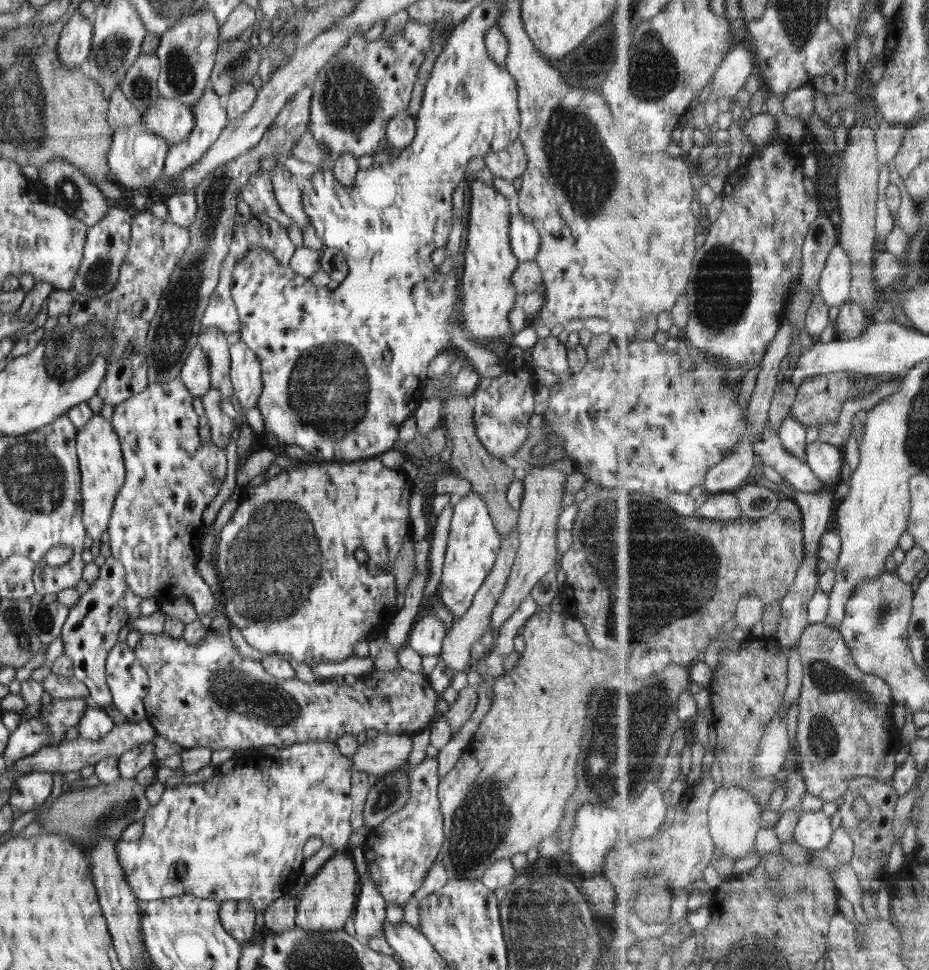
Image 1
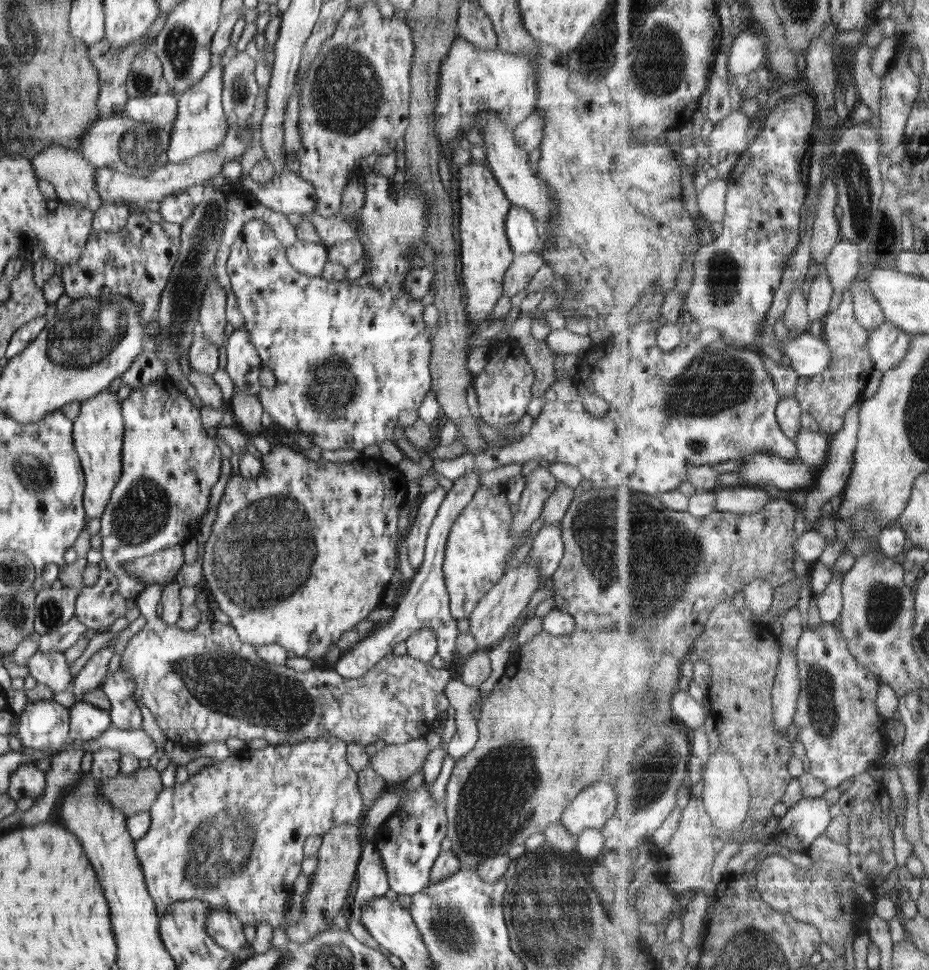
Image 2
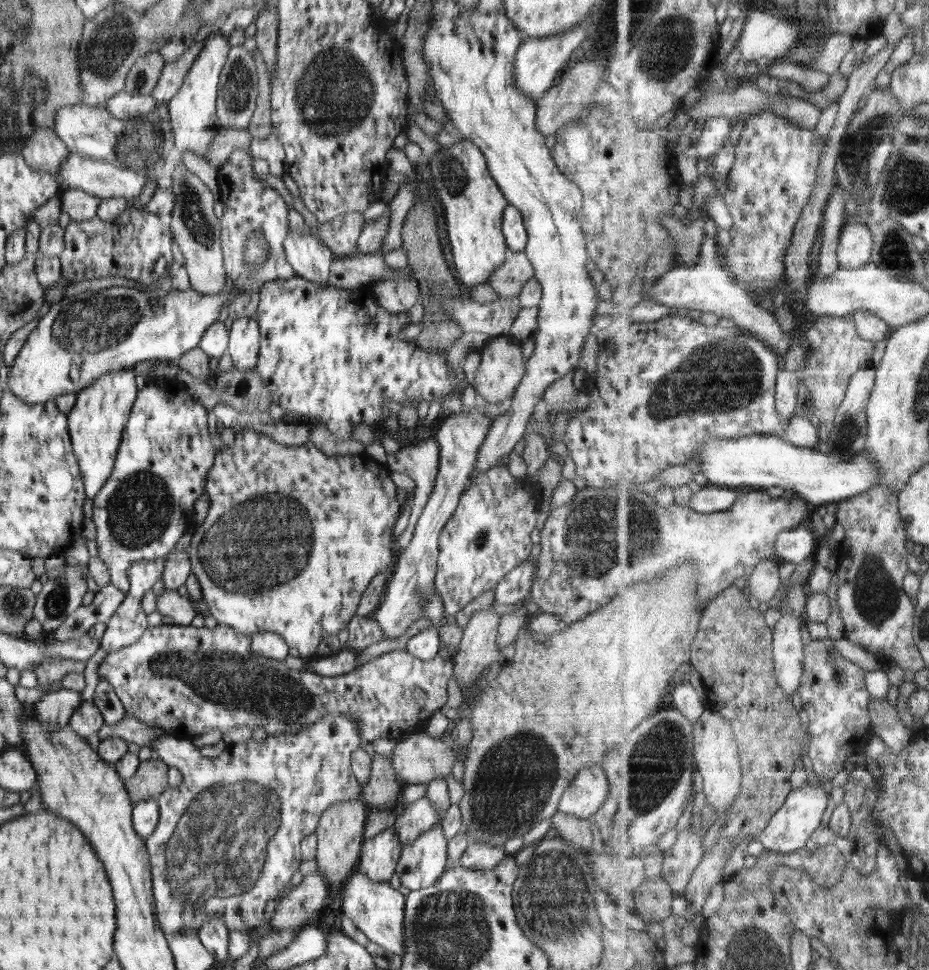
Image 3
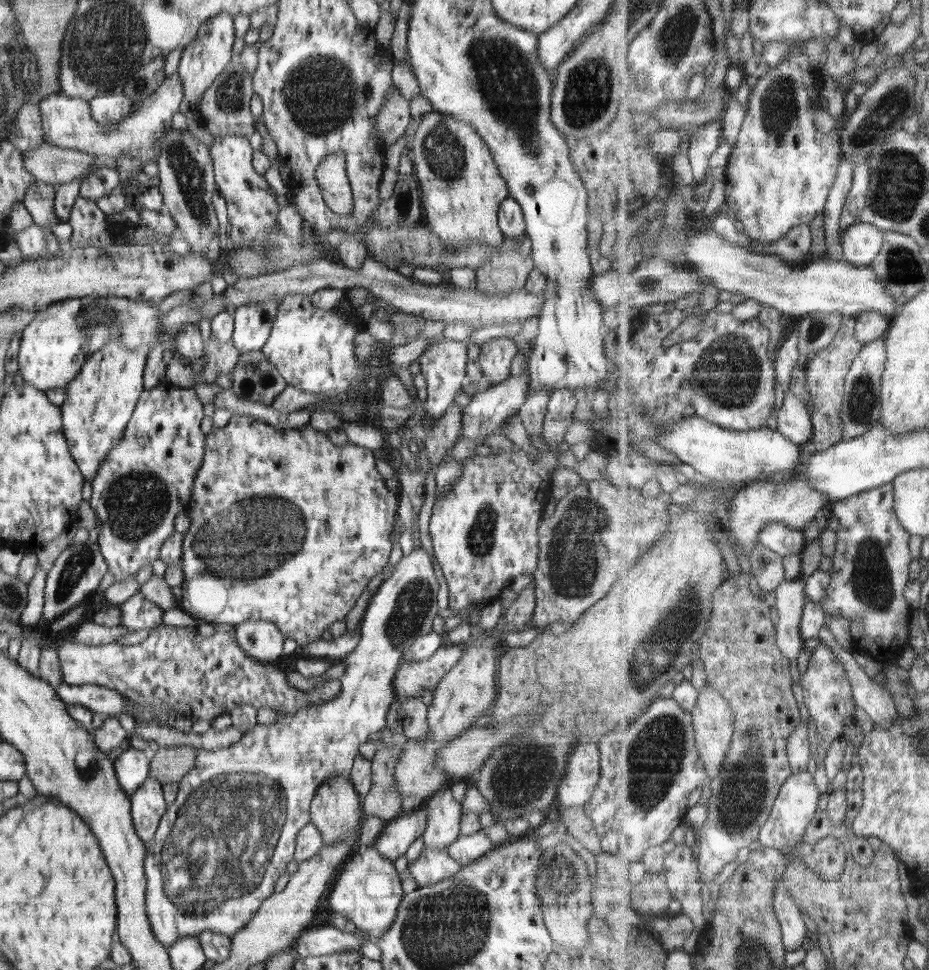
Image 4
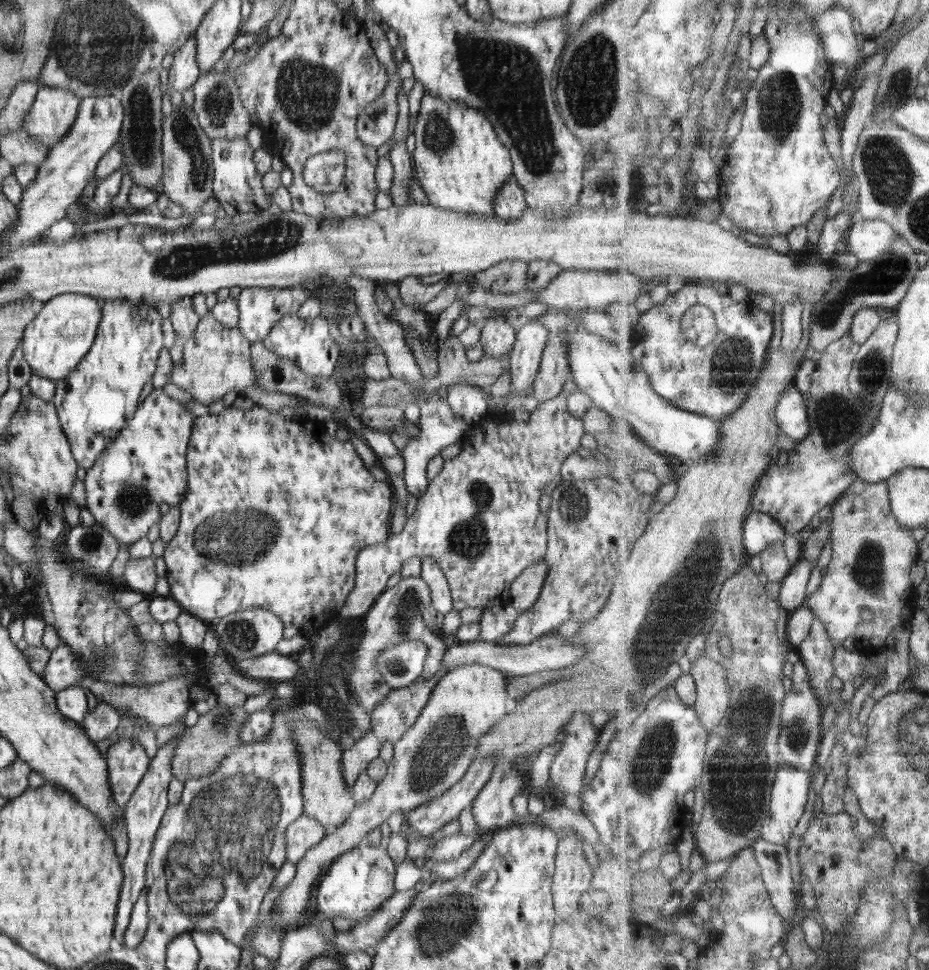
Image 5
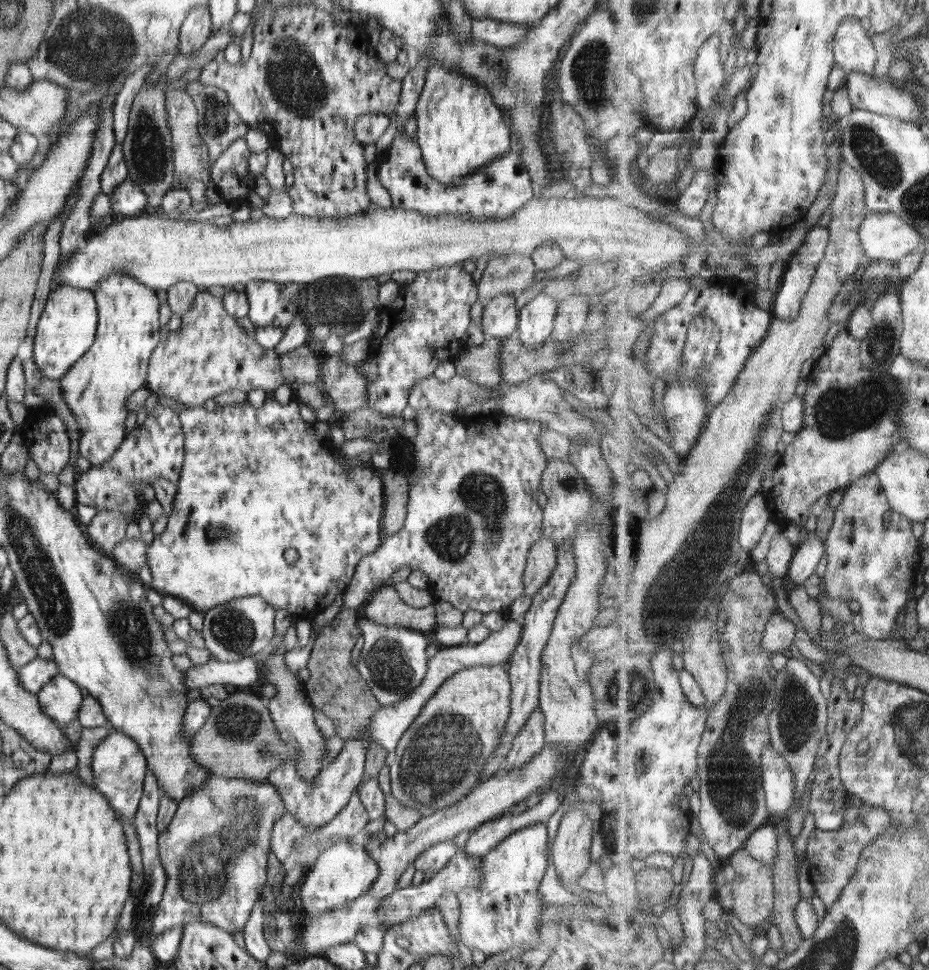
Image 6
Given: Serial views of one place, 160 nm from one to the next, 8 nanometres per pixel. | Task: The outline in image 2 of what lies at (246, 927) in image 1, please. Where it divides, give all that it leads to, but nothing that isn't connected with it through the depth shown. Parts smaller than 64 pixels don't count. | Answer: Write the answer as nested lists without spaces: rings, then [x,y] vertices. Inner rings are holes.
[[[212,910],[207,916],[207,931],[217,945],[234,954],[246,943],[243,922],[232,912]]]

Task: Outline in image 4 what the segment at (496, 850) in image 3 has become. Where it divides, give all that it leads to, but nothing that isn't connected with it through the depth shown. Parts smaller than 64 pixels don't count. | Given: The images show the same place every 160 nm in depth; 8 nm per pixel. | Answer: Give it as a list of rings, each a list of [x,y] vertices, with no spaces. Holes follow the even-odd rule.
[[[482,830],[468,836],[459,836],[447,847],[450,856],[461,866],[470,864],[493,849],[490,838]]]

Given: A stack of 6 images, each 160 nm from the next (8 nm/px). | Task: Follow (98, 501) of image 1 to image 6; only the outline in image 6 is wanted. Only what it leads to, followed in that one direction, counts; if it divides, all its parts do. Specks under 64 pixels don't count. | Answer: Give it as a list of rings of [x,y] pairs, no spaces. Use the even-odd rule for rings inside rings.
[[[127,272],[109,274],[93,293],[97,304],[97,331],[94,342],[78,362],[60,379],[63,398],[80,427],[79,453],[93,466],[103,465],[124,440],[124,421],[129,414],[127,400],[136,390],[148,387],[149,360],[160,342],[157,292],[138,283]]]

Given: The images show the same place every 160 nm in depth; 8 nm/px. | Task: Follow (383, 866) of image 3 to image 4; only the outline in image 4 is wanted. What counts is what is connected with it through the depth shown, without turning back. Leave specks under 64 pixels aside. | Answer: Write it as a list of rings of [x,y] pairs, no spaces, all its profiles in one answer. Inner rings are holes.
[[[422,804],[389,821],[372,846],[382,856],[394,862],[399,856],[405,856],[408,847],[423,836],[426,823],[427,806]]]

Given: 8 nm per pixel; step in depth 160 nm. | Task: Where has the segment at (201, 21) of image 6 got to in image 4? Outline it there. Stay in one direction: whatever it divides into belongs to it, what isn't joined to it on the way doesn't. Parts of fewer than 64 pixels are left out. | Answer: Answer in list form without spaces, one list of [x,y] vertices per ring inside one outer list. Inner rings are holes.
[[[177,72],[166,76],[163,83],[151,95],[146,99],[136,102],[136,104],[132,106],[131,113],[126,118],[123,118],[121,121],[113,123],[106,122],[104,124],[100,124],[93,119],[89,101],[66,96],[62,92],[49,94],[45,96],[39,104],[45,142],[63,149],[72,149],[81,152],[90,151],[92,154],[97,154],[98,156],[113,156],[116,157],[116,159],[126,153],[128,157],[140,160],[142,165],[145,165],[152,159],[156,161],[158,155],[160,155],[161,144],[172,129],[172,118],[174,118],[174,114],[179,111],[183,97],[182,89],[182,81]]]

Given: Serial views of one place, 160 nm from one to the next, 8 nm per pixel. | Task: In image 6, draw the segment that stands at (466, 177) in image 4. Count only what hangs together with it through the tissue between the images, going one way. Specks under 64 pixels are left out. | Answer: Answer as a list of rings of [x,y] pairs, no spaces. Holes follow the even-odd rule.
[[[436,62],[426,71],[425,83],[415,110],[416,140],[426,171],[432,179],[450,187],[490,161],[510,152],[511,132],[502,110],[478,80]]]

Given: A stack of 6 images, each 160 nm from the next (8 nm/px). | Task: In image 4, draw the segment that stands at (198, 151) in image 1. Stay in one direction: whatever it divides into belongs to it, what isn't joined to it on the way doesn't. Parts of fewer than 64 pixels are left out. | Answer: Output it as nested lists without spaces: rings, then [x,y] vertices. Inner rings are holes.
[[[221,12],[207,20],[198,31],[194,40],[186,45],[179,66],[178,76],[182,81],[182,102],[179,112],[184,114],[187,120],[198,121],[201,124],[200,101],[205,90],[216,80],[216,77],[225,69],[232,58],[232,45],[236,40],[235,28],[231,14]]]

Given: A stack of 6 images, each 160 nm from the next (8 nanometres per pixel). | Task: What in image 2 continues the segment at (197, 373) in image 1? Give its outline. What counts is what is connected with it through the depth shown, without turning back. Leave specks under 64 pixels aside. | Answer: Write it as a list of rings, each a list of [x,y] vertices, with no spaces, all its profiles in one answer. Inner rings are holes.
[[[198,324],[195,327],[194,338],[187,354],[189,366],[202,374],[214,374],[218,370],[218,360],[220,360],[218,349],[205,337],[201,325]]]

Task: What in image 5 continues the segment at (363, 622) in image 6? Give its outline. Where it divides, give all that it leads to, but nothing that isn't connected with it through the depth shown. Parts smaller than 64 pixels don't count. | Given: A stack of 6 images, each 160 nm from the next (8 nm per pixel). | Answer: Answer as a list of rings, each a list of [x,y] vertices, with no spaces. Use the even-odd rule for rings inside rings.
[[[419,639],[406,640],[404,644],[390,646],[390,649],[384,649],[378,657],[376,657],[376,672],[380,674],[386,686],[390,690],[402,689],[411,686],[414,681],[420,679],[423,672],[424,662],[428,656],[428,648],[426,644]]]

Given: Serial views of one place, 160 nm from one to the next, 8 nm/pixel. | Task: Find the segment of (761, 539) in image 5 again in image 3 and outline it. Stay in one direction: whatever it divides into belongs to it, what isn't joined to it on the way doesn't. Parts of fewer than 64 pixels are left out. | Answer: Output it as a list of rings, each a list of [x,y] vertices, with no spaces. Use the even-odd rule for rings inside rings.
[[[806,527],[787,530],[780,535],[776,550],[778,556],[797,564],[816,556],[818,539],[816,534]]]

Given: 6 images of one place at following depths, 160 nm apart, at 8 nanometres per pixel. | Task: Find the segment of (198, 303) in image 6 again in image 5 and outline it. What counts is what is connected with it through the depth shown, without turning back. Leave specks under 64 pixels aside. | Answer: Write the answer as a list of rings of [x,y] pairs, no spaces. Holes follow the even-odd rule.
[[[208,310],[199,319],[194,336],[183,347],[183,363],[178,367],[173,363],[172,375],[168,382],[192,394],[194,400],[208,405],[222,399],[224,394],[234,390],[243,395],[244,388],[255,386],[255,370],[250,356],[250,342],[243,337],[238,328],[226,328]]]

